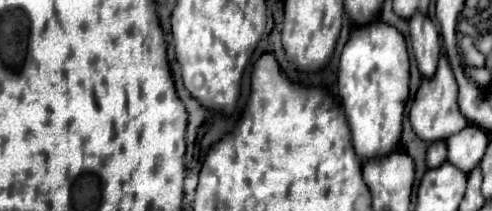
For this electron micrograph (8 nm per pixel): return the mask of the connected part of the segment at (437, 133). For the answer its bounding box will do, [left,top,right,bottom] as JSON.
[410,56,468,142]

